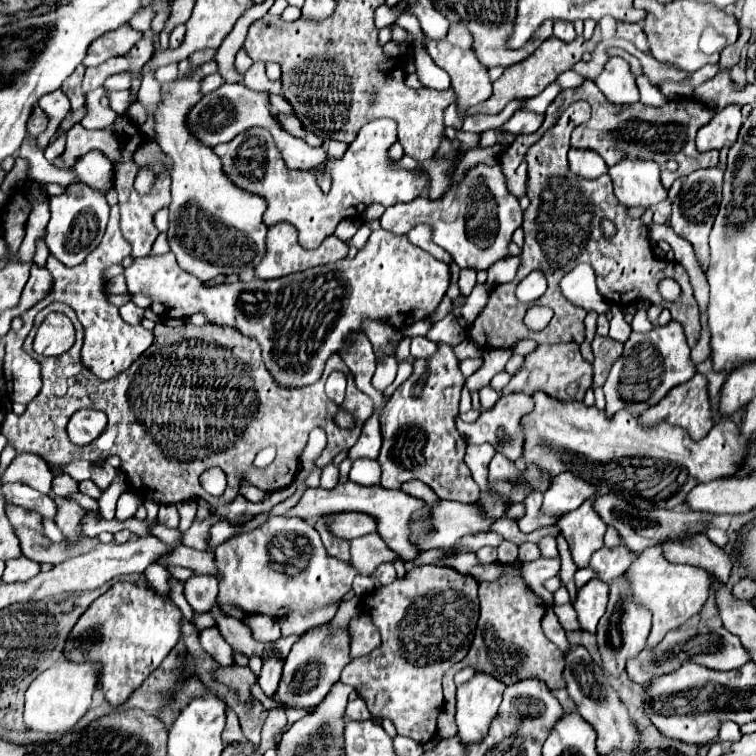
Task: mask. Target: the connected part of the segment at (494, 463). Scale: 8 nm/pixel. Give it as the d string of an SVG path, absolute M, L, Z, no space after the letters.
M500 453L494 455L494 459L490 461L488 481L496 481L496 479L514 479L514 481L518 481L520 477L522 477L522 473L516 469L516 465L512 461L506 461L506 457L500 457Z

